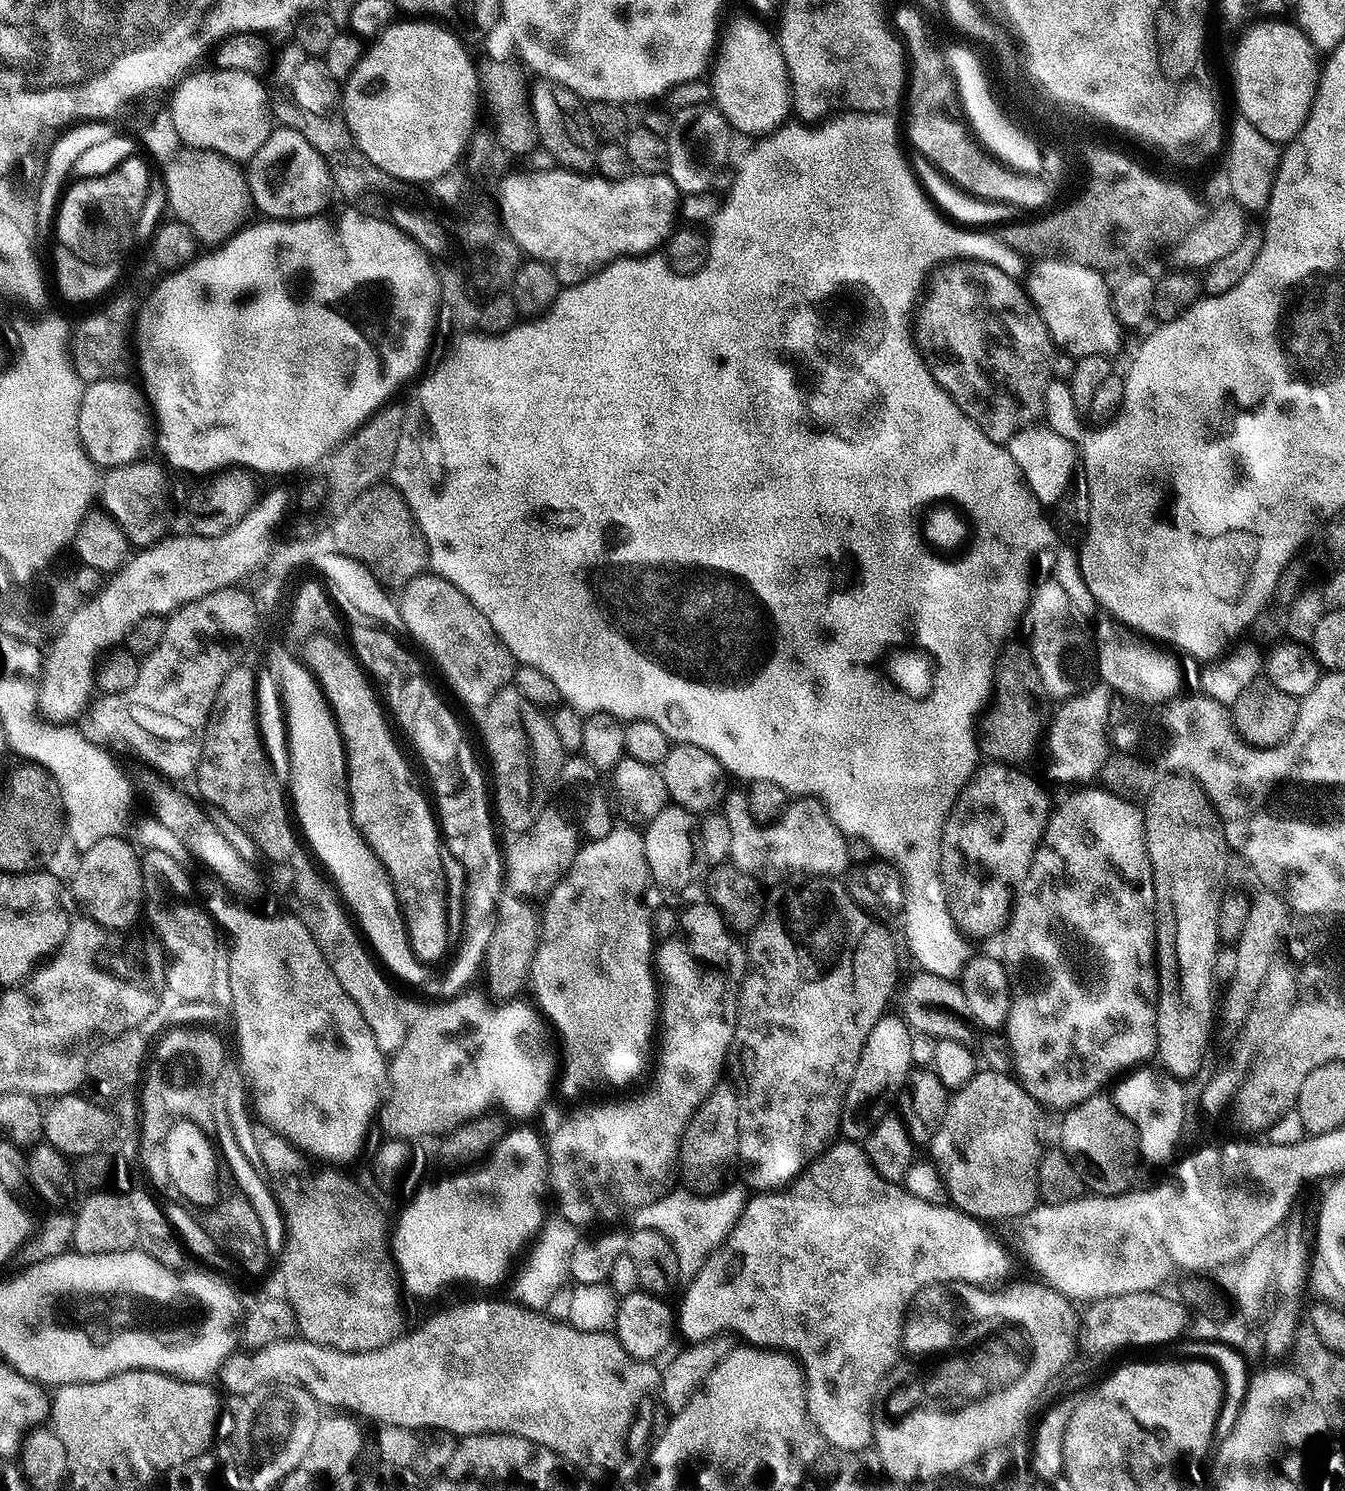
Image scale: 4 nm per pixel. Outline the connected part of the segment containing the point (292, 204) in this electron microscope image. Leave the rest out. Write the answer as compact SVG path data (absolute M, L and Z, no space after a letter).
M283 126L273 127L266 142L258 146L252 159L247 161L246 175L255 211L274 220L307 220L310 216L319 216L334 197L330 170L322 154L298 130Z

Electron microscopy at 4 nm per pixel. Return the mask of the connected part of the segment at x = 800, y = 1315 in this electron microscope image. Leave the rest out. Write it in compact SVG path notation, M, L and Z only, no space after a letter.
M833 1143L783 1190L762 1192L747 1201L744 1211L720 1247L708 1254L708 1260L697 1270L695 1276L687 1281L688 1289L680 1300L680 1308L678 1304L679 1335L684 1335L685 1341L695 1342L709 1340L712 1336L731 1334L736 1338L741 1336L739 1339L743 1343L751 1344L753 1348L772 1348L795 1356L800 1367L804 1369L808 1416L823 1436L825 1445L842 1450L862 1450L873 1443L874 1401L901 1359L906 1317L920 1293L926 1288L933 1288L935 1284L996 1286L990 1284L996 1284L1011 1274L1012 1260L1008 1257L1007 1250L984 1228L987 1227L976 1217L967 1216L955 1206L949 1206L947 1203L931 1204L910 1194L908 1189L900 1184L891 1184L881 1178L859 1143Z

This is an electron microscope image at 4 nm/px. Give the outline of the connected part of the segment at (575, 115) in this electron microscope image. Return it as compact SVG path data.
M536 78L530 84L528 103L532 107L534 122L538 126L540 147L554 154L559 167L581 174L591 173L596 166L598 137L588 121L585 101L566 90L566 86L555 84L552 80Z

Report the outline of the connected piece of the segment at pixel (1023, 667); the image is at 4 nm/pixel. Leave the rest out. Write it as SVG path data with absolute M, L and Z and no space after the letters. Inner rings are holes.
M1001 654L996 660L994 695L989 699L978 720L978 747L992 762L1022 762L1032 750L1036 740L1036 727L1040 720L1036 717L1036 704L1032 701L1034 669L1031 663L1015 664Z

